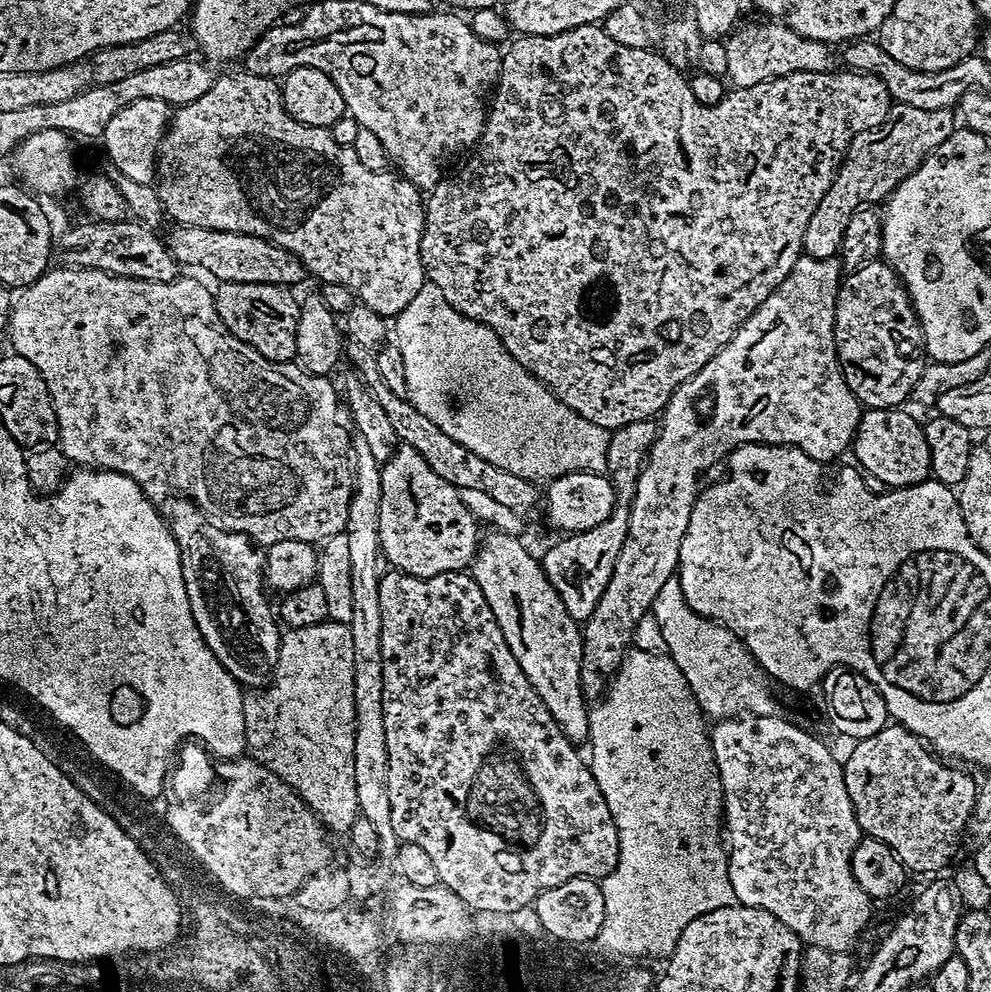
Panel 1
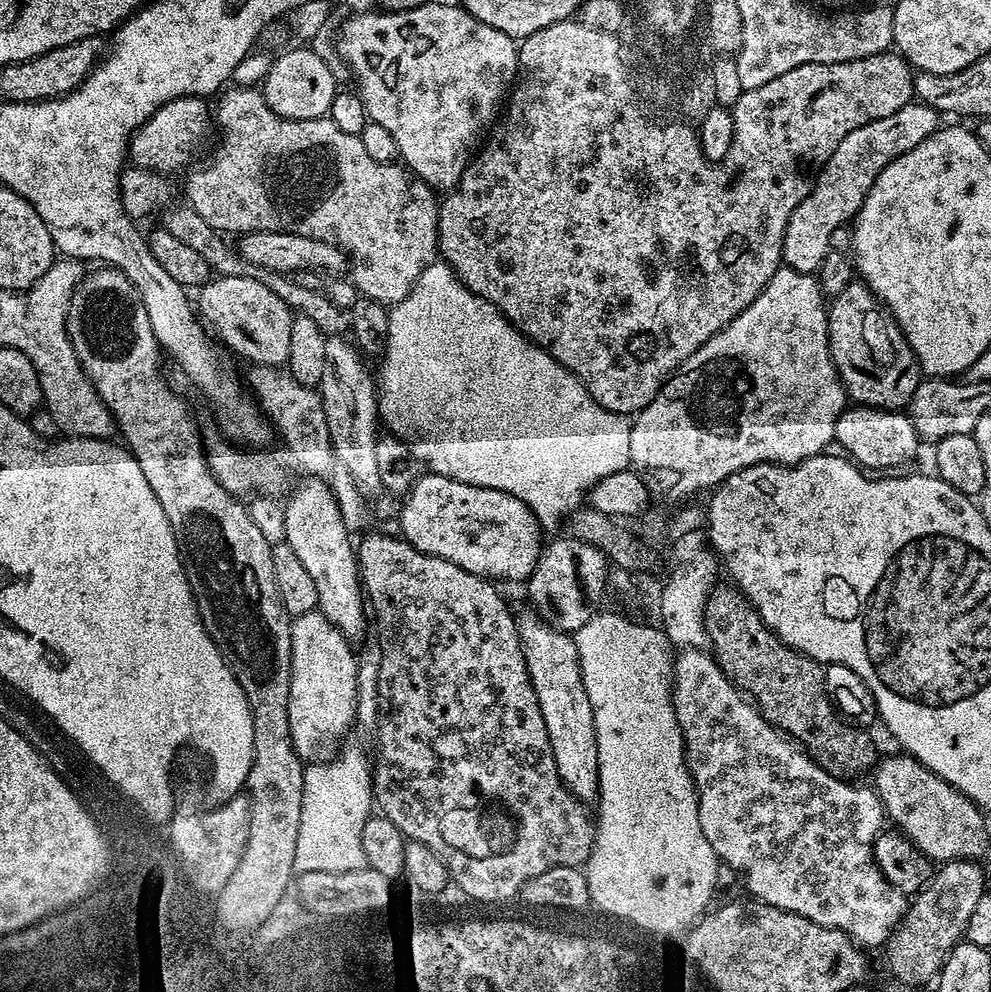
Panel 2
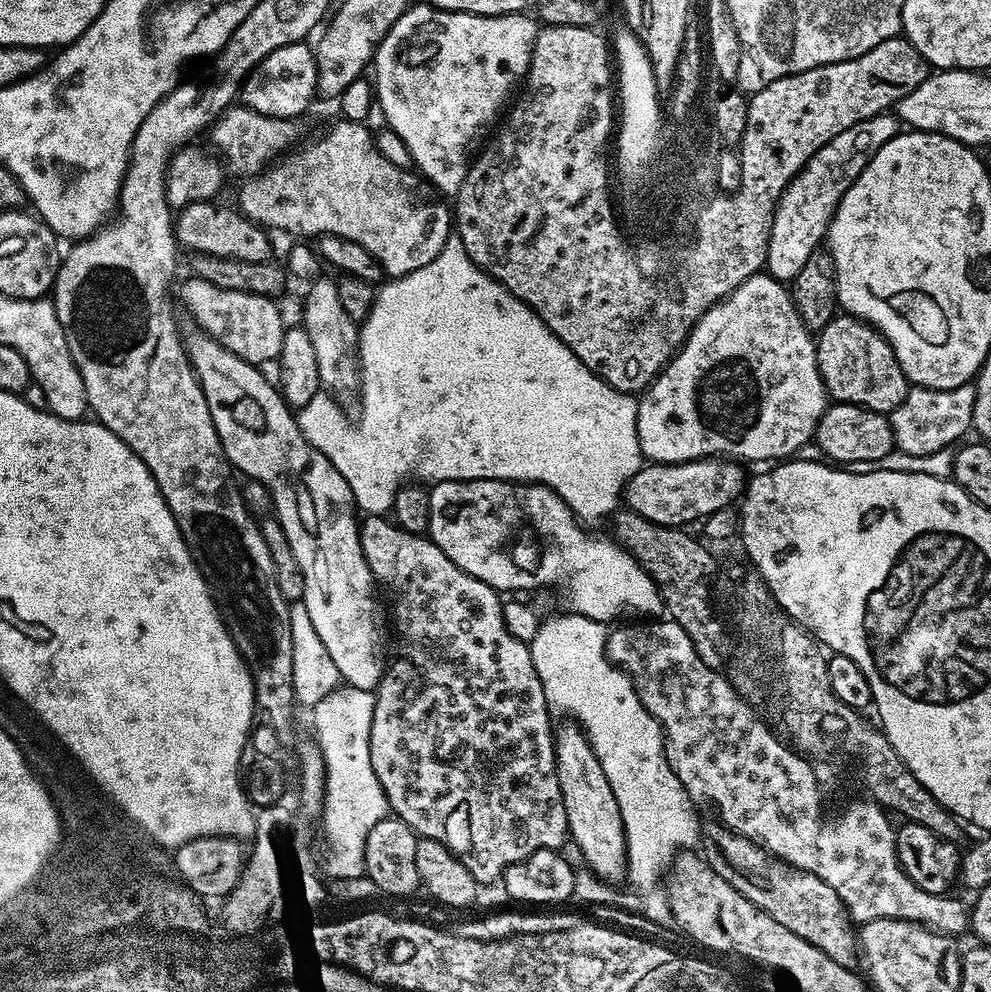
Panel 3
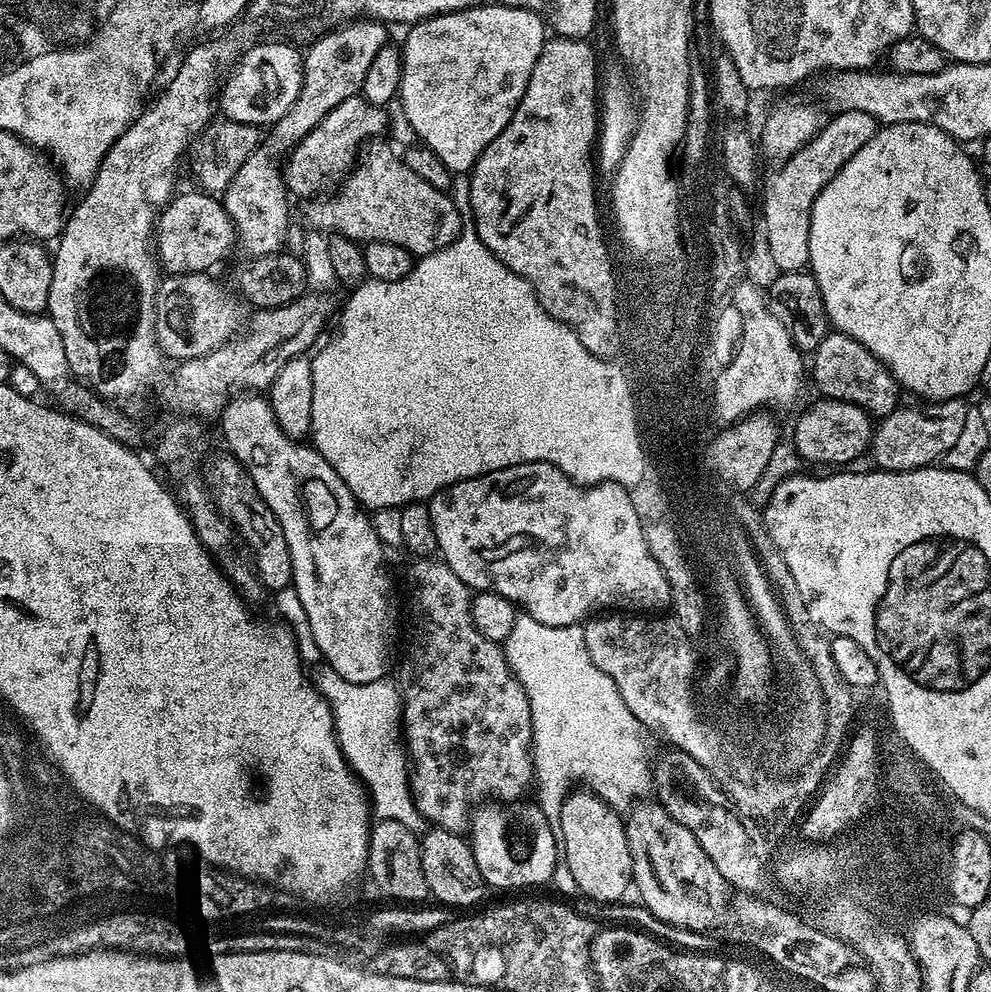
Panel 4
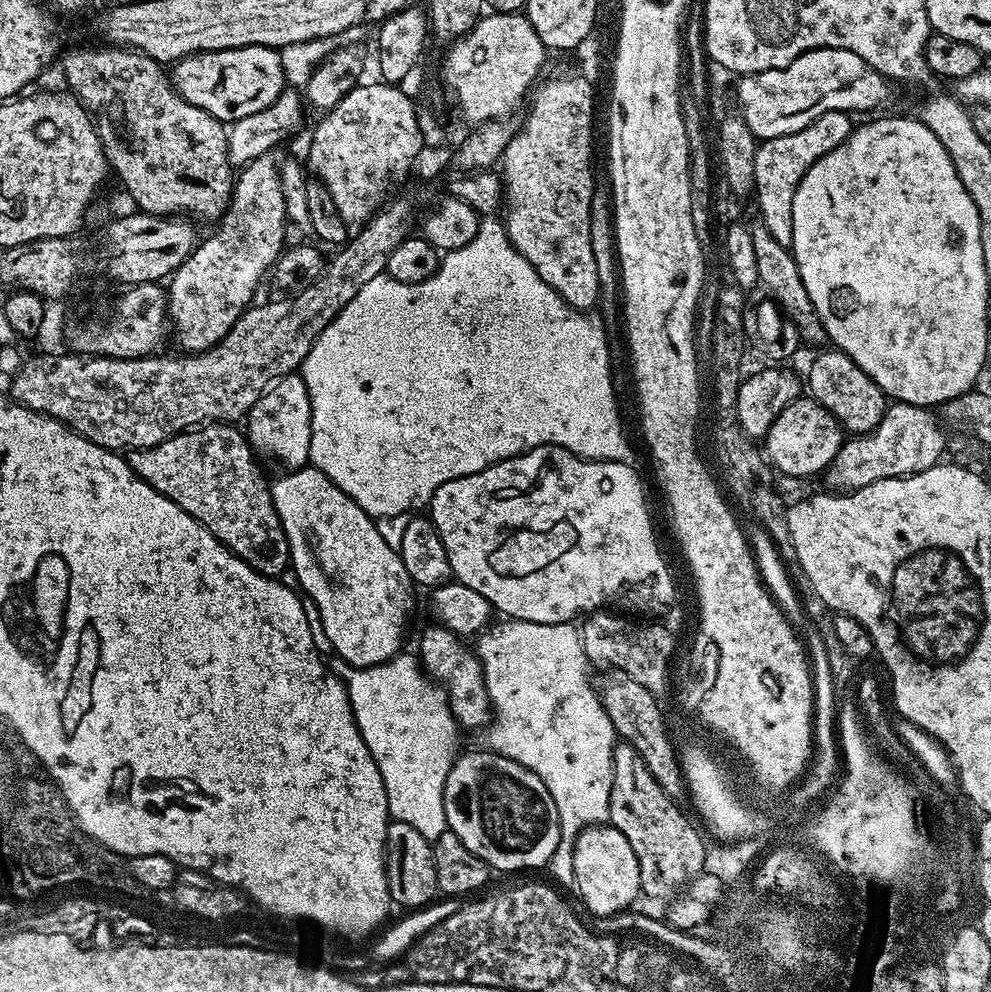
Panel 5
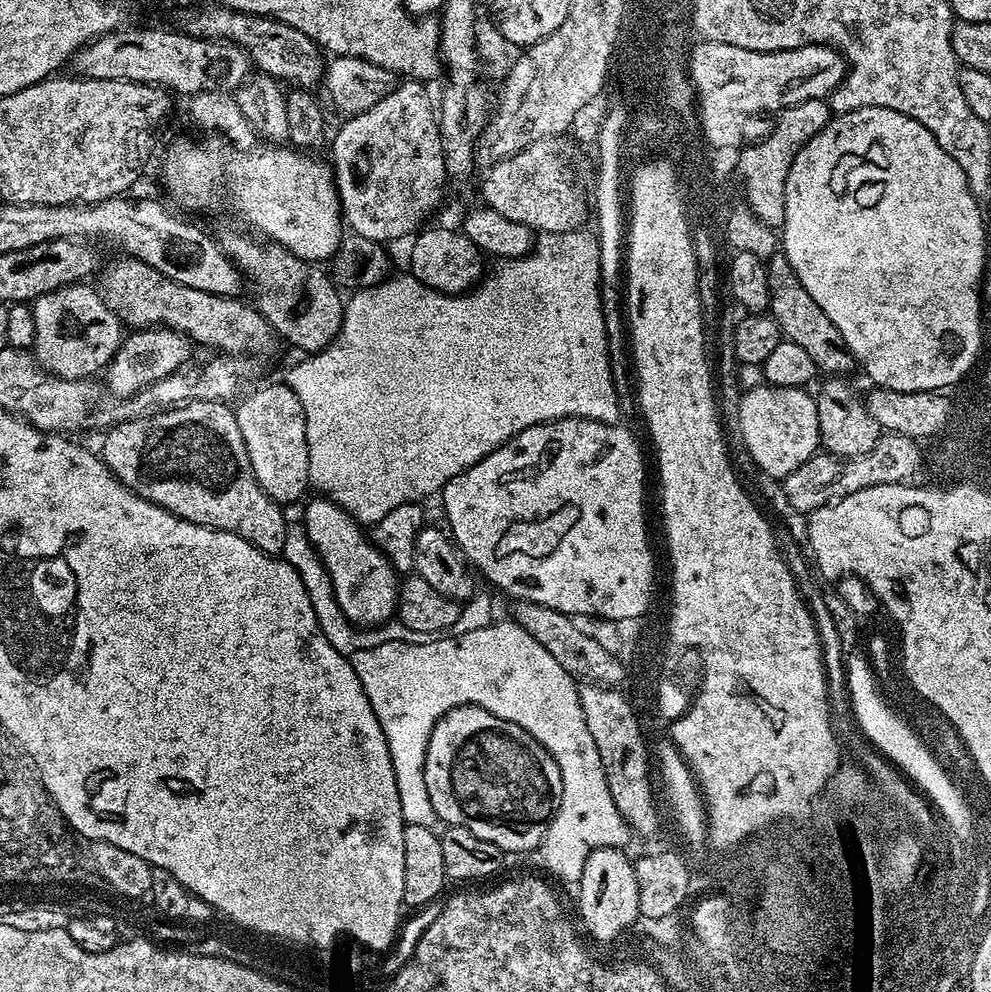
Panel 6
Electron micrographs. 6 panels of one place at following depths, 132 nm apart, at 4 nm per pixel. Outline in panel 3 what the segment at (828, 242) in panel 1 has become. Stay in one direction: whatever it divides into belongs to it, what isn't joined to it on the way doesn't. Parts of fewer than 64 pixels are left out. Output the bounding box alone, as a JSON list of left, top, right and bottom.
[767,114,902,282]

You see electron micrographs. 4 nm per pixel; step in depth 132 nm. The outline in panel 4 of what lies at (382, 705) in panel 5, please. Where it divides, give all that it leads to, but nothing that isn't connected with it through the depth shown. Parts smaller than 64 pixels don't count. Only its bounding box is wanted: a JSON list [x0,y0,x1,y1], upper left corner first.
[318,667,426,832]

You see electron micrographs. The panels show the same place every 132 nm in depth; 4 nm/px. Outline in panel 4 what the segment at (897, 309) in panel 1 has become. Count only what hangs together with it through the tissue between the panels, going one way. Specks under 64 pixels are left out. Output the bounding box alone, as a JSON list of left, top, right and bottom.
[810,331,898,418]

